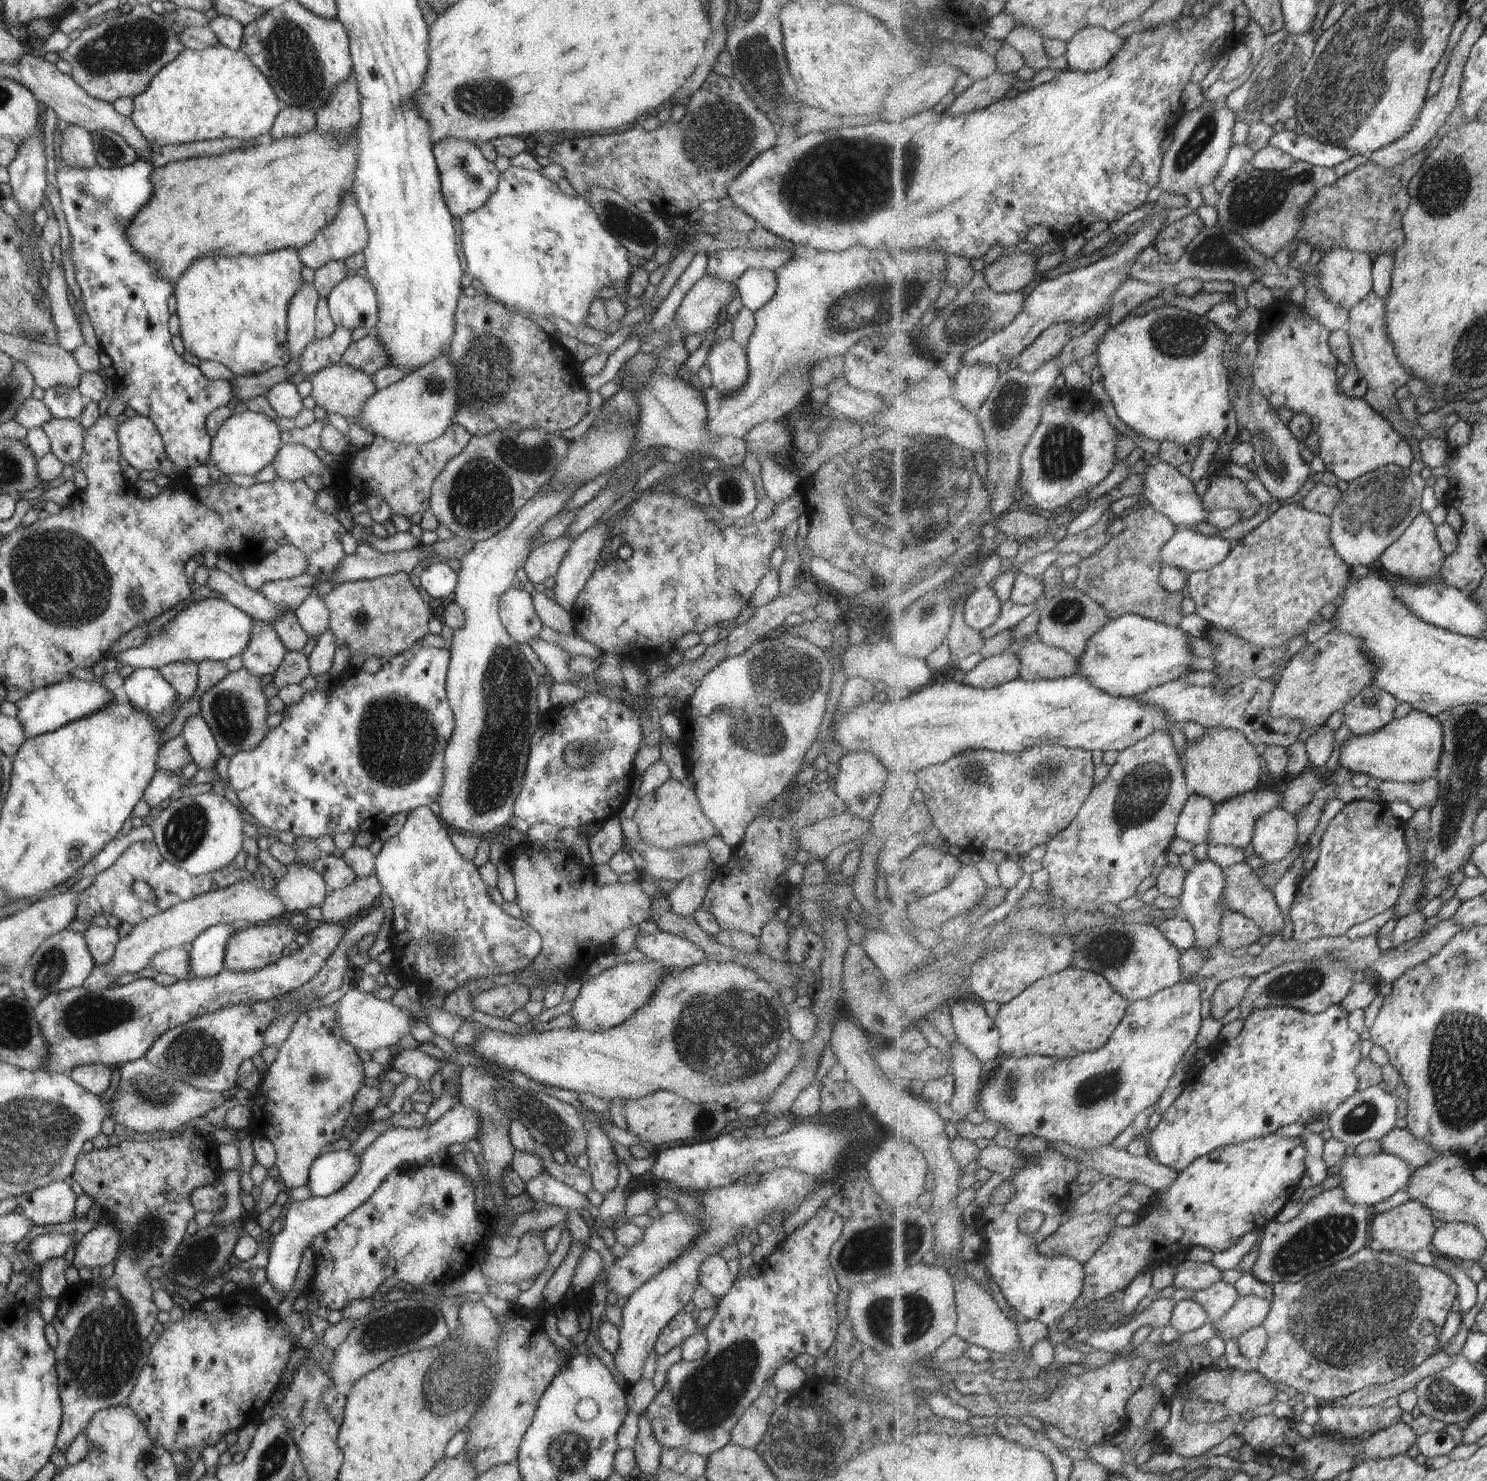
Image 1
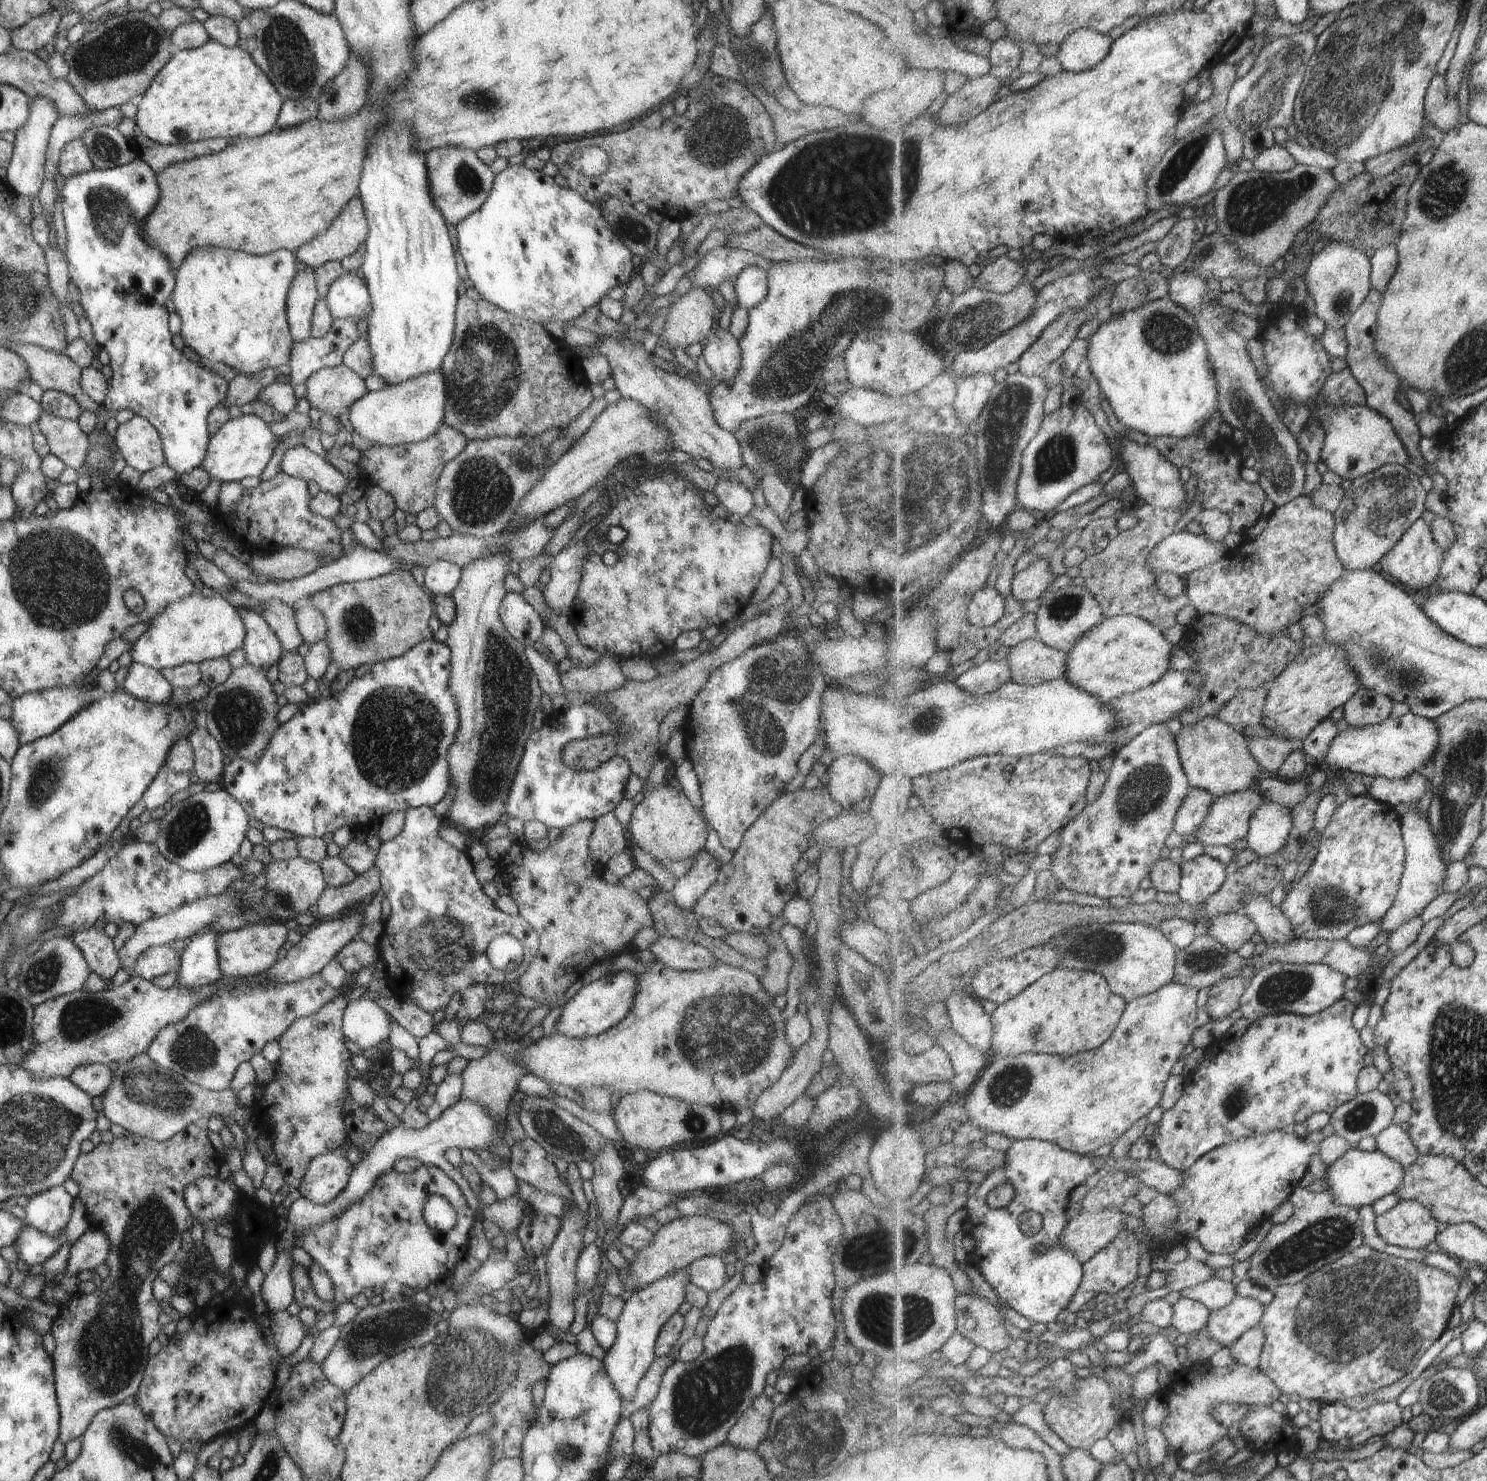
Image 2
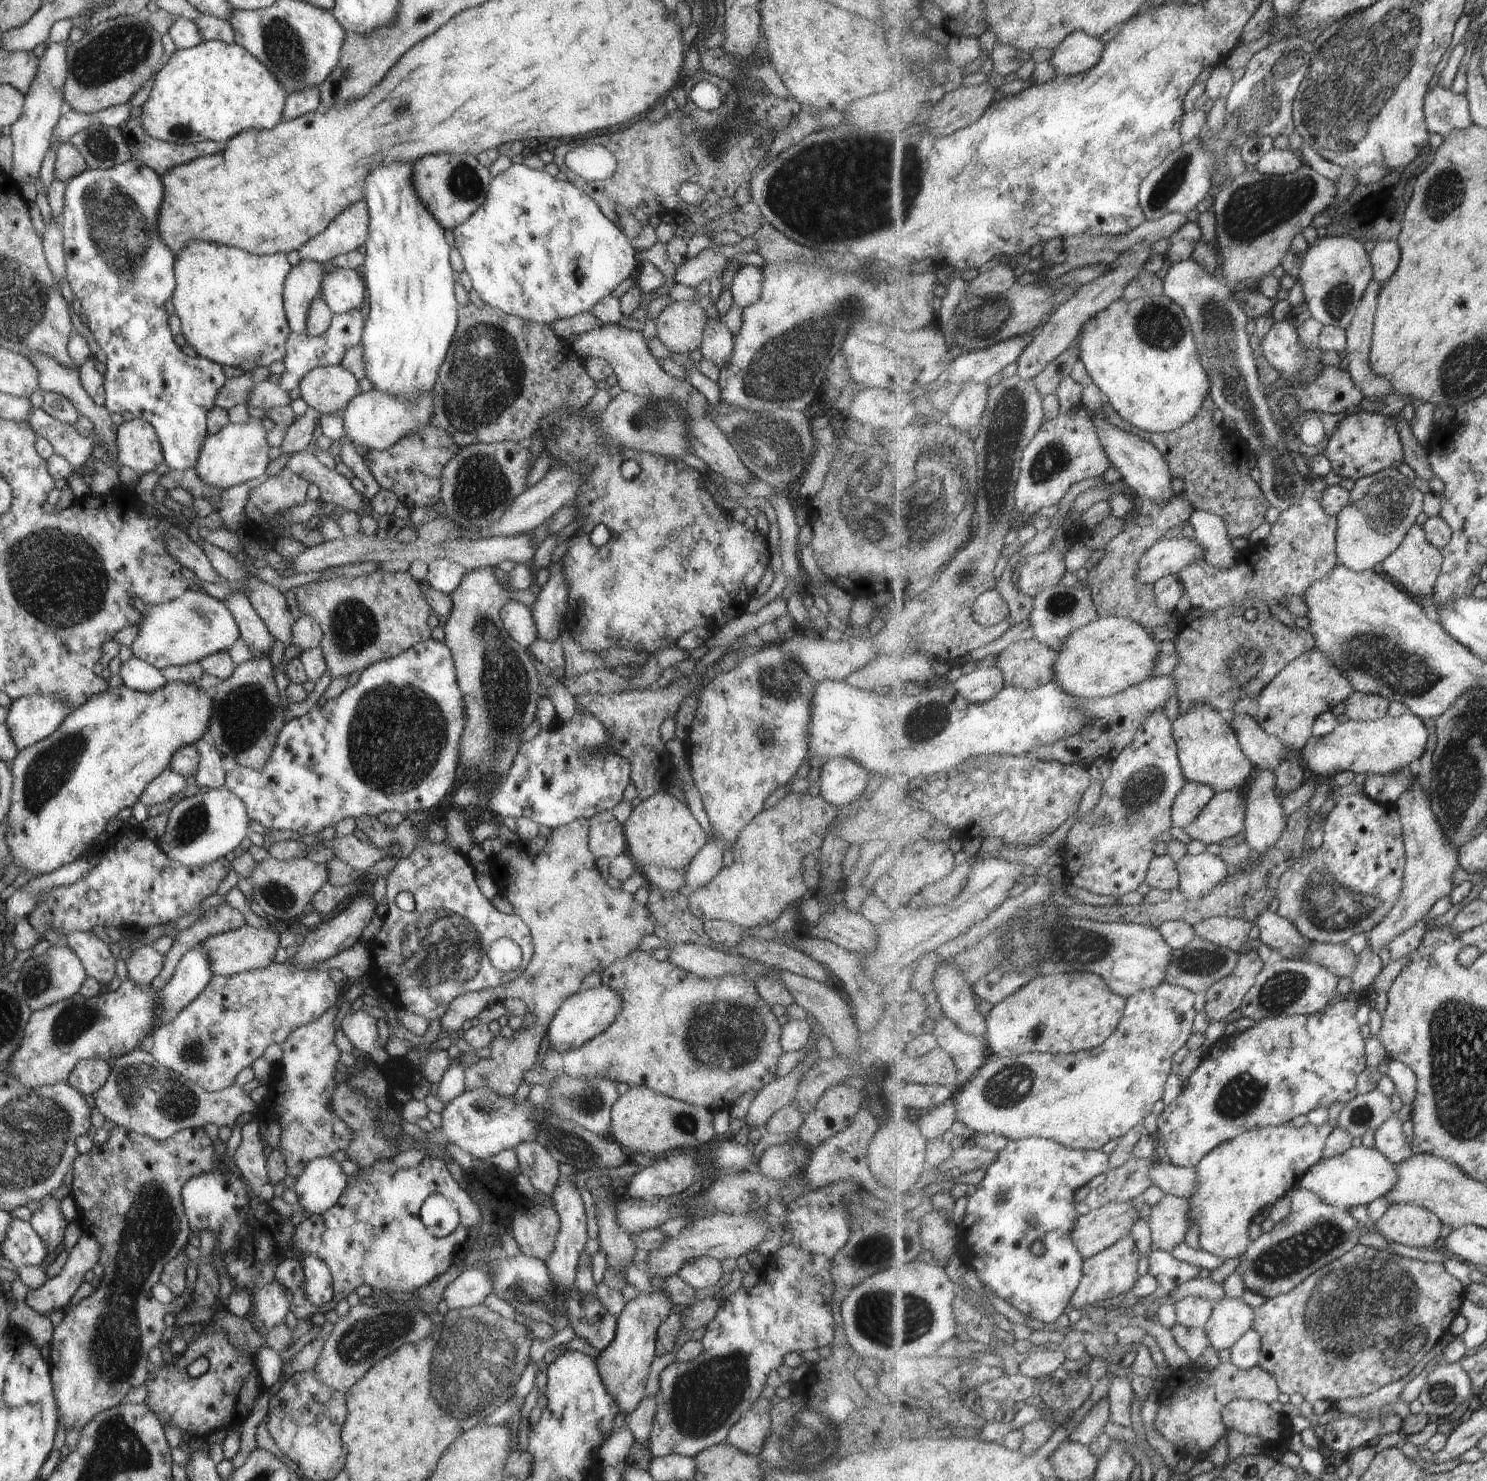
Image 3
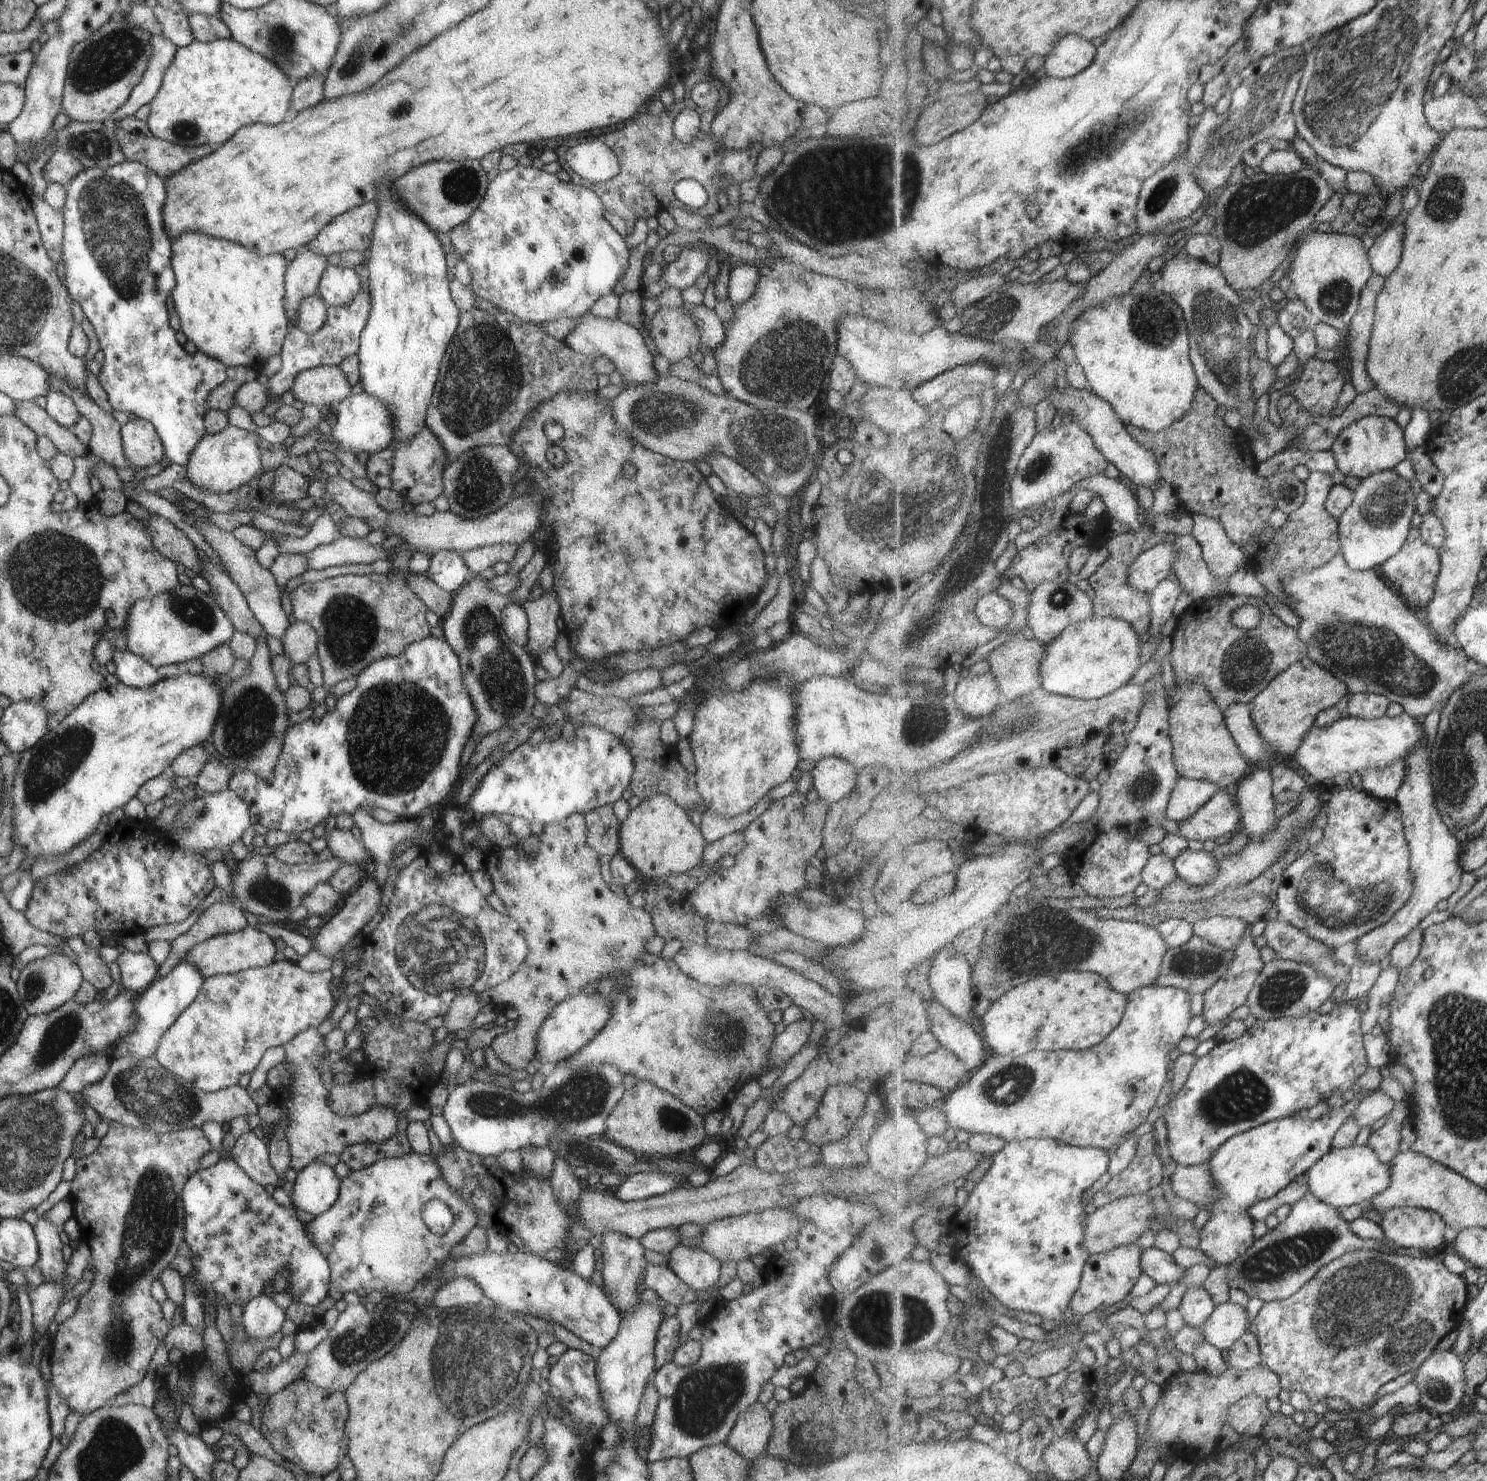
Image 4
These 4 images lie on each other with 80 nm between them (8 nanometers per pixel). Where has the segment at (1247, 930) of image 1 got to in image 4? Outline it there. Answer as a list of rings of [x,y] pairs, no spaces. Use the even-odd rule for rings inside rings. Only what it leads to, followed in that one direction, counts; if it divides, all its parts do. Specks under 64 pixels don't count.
[[[1211,917],[1197,921],[1194,931],[1197,936],[1211,944],[1233,952],[1243,940],[1249,924],[1237,917]]]

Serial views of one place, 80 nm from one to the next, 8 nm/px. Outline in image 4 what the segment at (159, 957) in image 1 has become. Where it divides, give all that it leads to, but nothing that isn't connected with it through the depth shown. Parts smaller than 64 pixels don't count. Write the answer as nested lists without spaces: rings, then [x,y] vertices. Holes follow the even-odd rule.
[[[121,949],[114,960],[119,967],[120,982],[132,993],[140,993],[155,978],[158,964],[148,953],[132,953]]]

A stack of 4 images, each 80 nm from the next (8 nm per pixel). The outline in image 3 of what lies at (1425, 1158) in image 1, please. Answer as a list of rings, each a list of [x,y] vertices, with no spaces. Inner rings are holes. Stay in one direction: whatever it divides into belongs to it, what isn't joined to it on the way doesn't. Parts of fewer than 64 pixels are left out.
[[[1399,1114],[1383,1123],[1383,1128],[1376,1132],[1376,1149],[1382,1152],[1392,1163],[1403,1162],[1413,1155],[1411,1143],[1403,1135],[1403,1122]]]

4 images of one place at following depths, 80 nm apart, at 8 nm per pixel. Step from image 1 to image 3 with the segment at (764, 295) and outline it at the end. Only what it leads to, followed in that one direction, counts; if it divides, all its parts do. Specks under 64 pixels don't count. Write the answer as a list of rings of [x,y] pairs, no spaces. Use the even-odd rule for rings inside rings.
[[[741,265],[728,286],[732,302],[743,308],[754,303],[761,288],[762,270],[755,265]]]

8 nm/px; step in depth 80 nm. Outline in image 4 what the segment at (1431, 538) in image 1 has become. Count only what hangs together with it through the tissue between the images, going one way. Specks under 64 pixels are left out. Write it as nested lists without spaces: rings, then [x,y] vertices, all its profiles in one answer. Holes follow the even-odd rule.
[[[1412,528],[1405,546],[1395,556],[1382,564],[1382,572],[1396,588],[1399,588],[1404,598],[1424,611],[1434,599],[1441,570],[1441,552],[1426,543],[1419,528]]]

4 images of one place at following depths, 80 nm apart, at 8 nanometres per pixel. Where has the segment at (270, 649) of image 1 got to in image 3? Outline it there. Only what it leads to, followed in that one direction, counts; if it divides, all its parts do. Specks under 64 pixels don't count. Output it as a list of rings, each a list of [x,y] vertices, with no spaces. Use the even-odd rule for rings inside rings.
[[[232,591],[223,602],[237,623],[240,637],[251,649],[251,656],[267,656],[274,638],[245,594]]]

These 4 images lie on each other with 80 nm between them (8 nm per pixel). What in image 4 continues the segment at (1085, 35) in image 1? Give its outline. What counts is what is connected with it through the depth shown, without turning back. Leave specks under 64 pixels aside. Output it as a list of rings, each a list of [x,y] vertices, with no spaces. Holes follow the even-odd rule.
[[[1079,35],[1062,38],[1054,51],[1045,57],[1049,77],[1067,78],[1083,72],[1096,59],[1098,47]]]

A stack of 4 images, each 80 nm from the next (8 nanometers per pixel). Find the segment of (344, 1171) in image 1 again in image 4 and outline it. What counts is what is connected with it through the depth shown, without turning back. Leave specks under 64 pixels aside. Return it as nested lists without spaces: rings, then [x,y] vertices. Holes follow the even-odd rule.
[[[311,1161],[296,1174],[289,1195],[292,1206],[313,1216],[321,1214],[335,1202],[339,1183],[336,1168]]]

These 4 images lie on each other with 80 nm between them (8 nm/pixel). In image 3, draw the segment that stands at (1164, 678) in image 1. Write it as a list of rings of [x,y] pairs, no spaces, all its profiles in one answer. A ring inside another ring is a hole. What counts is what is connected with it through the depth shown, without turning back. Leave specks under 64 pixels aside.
[[[1100,616],[1093,623],[1078,628],[1073,635],[1065,639],[1058,653],[1060,657],[1055,664],[1053,680],[1058,687],[1077,698],[1098,699],[1118,695],[1119,692],[1126,691],[1134,684],[1142,683],[1153,677],[1154,666],[1161,656],[1161,643],[1157,642],[1153,634],[1134,619]]]

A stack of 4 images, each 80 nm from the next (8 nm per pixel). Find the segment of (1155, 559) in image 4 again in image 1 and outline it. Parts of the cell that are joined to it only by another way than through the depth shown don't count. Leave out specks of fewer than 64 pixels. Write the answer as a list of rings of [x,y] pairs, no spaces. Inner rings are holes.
[[[1180,528],[1162,554],[1162,568],[1180,568],[1191,574],[1221,564],[1231,554],[1233,541],[1218,536],[1203,536],[1191,528]]]

